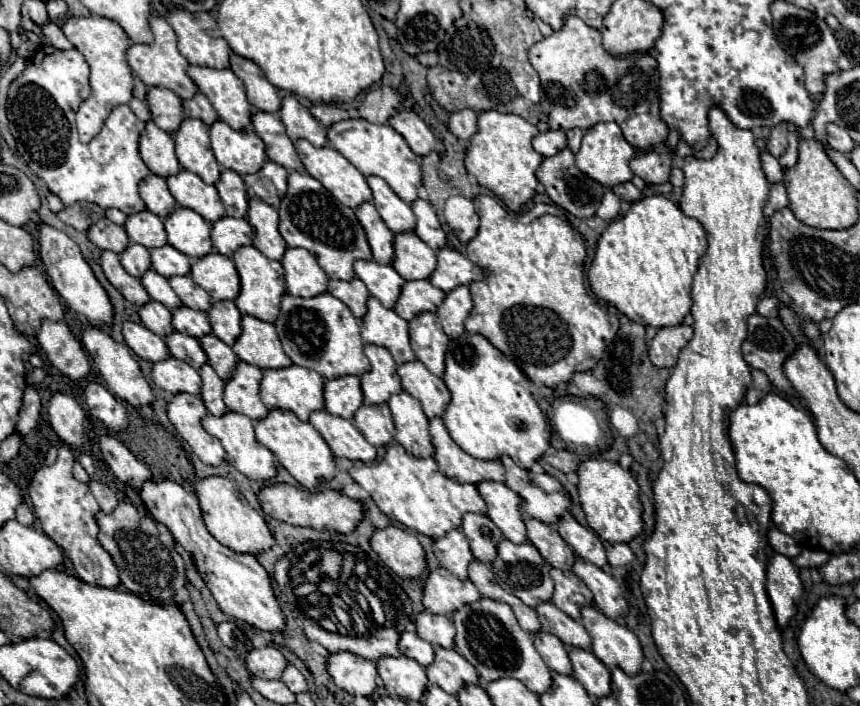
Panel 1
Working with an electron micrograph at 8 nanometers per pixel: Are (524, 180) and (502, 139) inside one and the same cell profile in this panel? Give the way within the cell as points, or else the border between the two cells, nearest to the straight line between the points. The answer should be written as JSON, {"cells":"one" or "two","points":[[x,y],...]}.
{"cells":"one","points":[[521,169]]}

